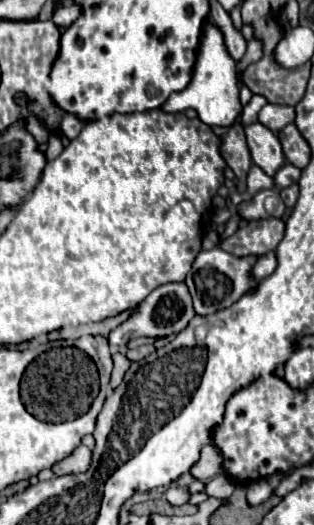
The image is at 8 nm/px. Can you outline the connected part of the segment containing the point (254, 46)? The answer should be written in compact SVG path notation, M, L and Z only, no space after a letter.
M253 38L249 40L249 46L247 46L247 54L243 56L243 60L237 64L237 70L245 70L245 66L253 64L253 62L259 62L263 58L263 46L261 46L261 40L259 38Z

